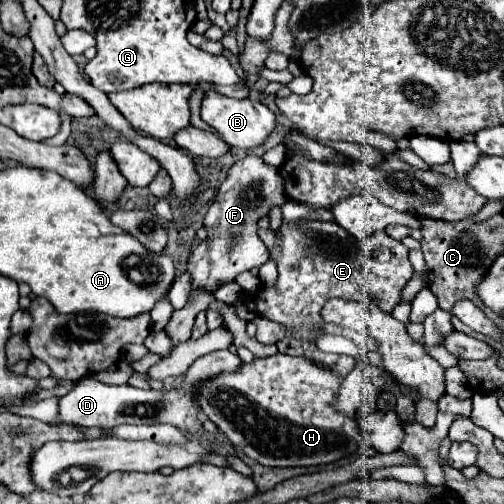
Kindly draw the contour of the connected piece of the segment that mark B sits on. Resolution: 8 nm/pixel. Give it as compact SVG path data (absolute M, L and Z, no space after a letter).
M213 90L211 94L207 94L207 98L201 104L201 120L207 126L211 126L227 146L235 150L243 150L243 152L261 146L269 138L269 134L275 130L275 114L261 102L255 102L249 98L243 98L243 100L227 98Z

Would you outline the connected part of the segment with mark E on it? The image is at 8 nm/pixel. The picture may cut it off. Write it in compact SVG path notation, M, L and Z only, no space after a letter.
M305 222L303 226L281 226L277 236L271 230L259 230L259 236L277 262L279 280L275 288L259 288L253 292L257 314L291 328L293 336L309 342L319 338L311 330L313 324L319 324L325 334L335 332L331 330L331 324L321 318L321 308L329 298L365 300L369 296L389 314L397 306L401 290L413 276L409 250L385 232L373 234L367 242L355 242L335 222Z

